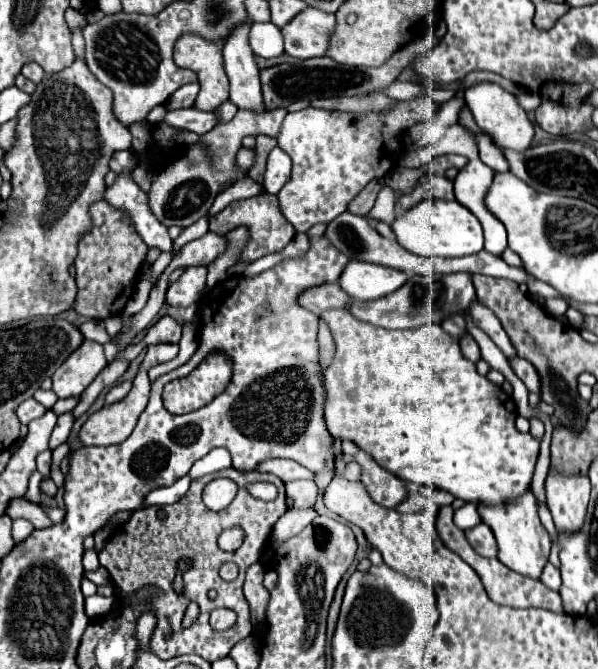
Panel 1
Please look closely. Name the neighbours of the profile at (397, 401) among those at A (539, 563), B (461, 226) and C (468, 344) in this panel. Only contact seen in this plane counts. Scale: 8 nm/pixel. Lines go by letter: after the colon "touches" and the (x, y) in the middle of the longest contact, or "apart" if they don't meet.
A: touches (506, 503)
B: apart
C: touches (463, 354)

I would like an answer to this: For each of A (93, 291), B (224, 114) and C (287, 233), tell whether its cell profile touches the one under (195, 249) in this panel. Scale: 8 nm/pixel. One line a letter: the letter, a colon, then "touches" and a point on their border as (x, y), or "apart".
A: apart
B: apart
C: touches (216, 233)

